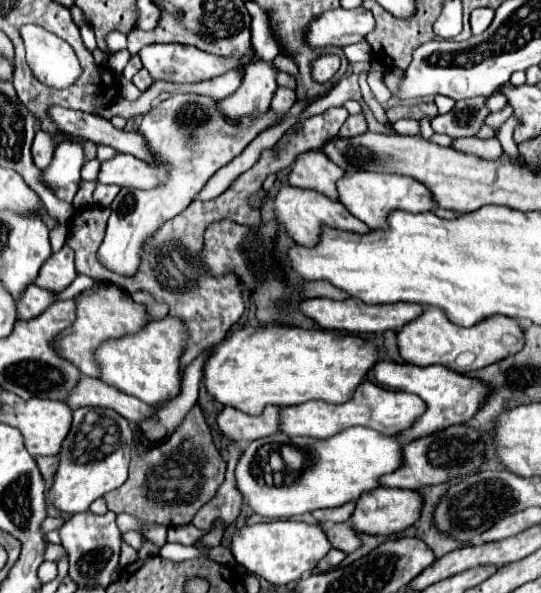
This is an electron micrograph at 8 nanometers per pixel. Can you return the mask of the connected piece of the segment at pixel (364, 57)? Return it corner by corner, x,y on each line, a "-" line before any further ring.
359,41
343,49
349,63
367,63
371,61
371,45
367,41

